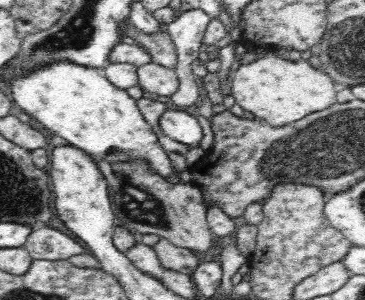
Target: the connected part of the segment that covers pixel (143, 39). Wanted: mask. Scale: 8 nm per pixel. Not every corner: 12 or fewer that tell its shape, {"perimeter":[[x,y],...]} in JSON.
{"perimeter":[[129,18],[122,32],[149,53],[153,63],[173,70],[176,47],[165,26],[150,35]]}

